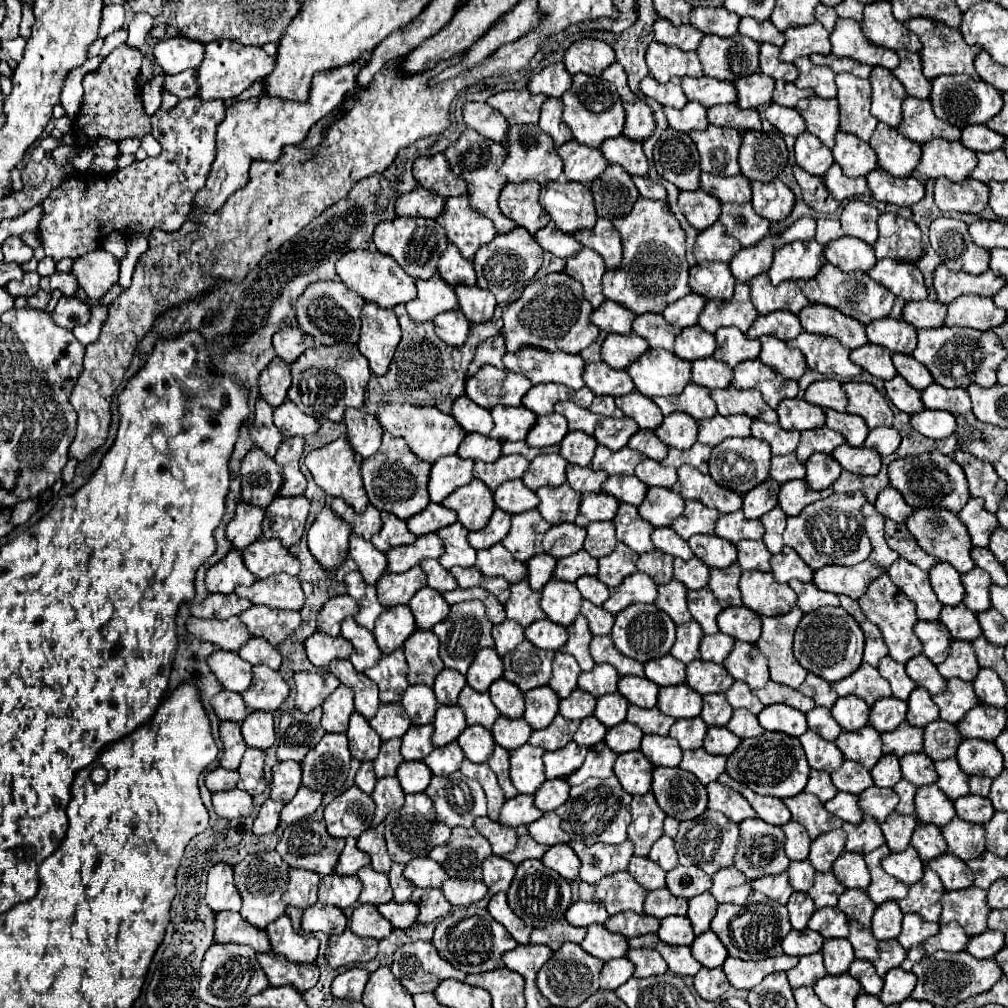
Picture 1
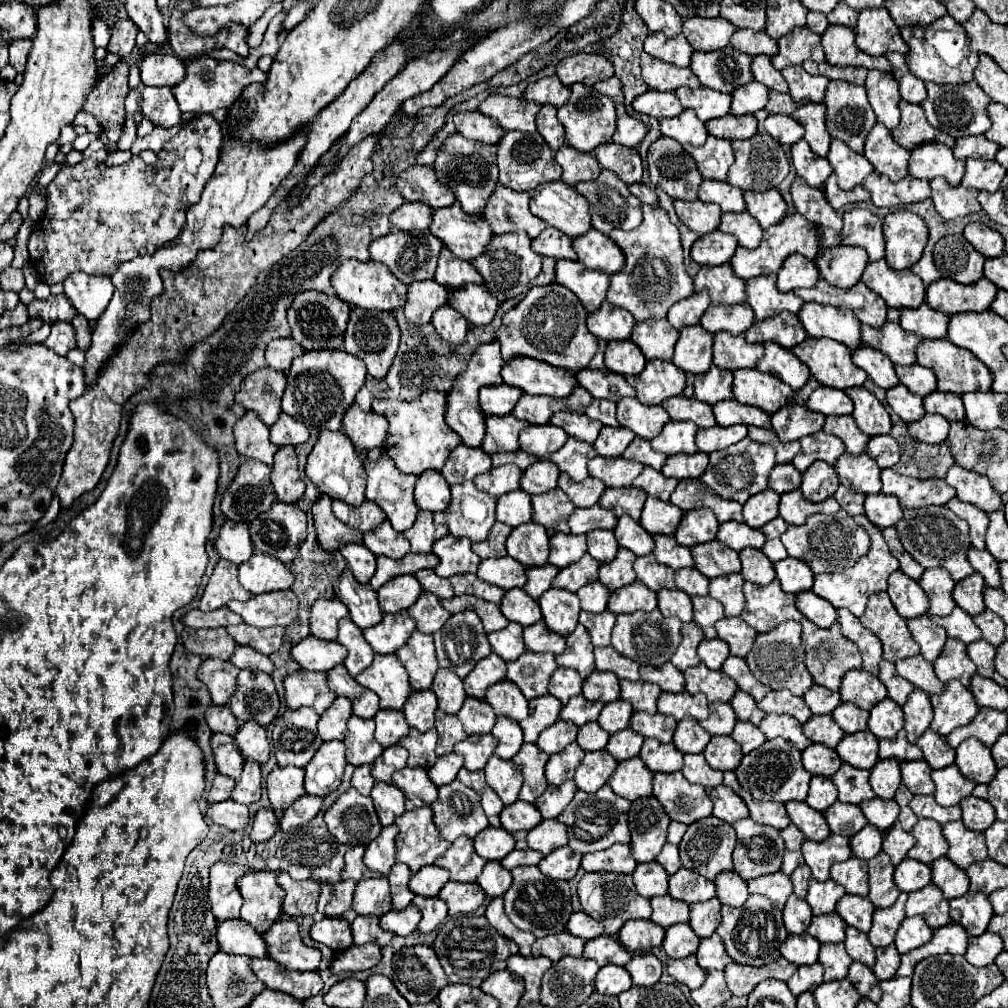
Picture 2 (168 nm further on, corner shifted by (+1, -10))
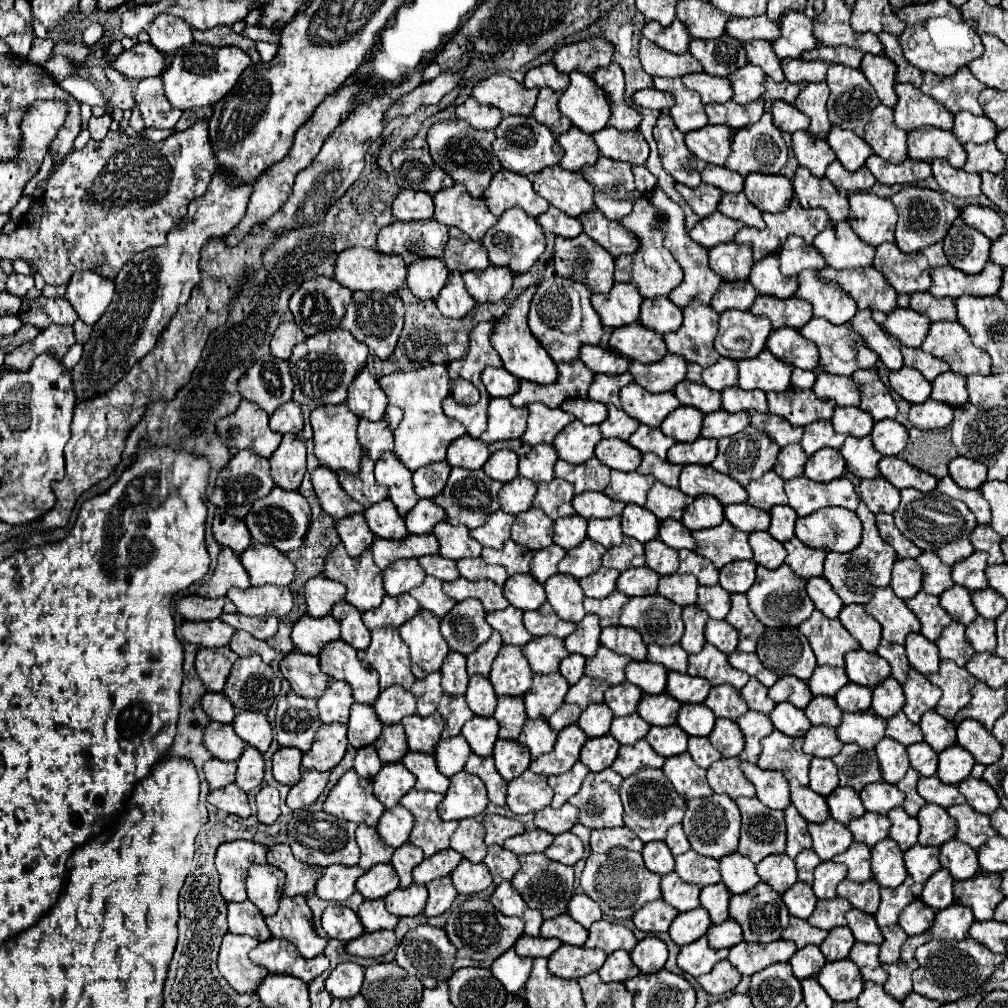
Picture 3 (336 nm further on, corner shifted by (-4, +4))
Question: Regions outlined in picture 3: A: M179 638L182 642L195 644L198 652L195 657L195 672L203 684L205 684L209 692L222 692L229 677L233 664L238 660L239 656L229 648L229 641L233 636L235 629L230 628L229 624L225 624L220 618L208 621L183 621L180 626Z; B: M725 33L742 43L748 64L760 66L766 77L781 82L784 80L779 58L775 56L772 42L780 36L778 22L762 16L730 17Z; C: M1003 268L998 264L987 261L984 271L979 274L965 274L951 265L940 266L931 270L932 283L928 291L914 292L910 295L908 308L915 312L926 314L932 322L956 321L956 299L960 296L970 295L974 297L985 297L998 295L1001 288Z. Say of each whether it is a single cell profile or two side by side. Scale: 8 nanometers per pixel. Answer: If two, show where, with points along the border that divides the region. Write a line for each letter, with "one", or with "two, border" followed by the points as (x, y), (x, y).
A: two, border (228, 645), (213, 647), (198, 647)
B: two, border (742, 43), (751, 39), (766, 39), (771, 43)
C: two, border (927, 291), (937, 297), (947, 296), (955, 299)

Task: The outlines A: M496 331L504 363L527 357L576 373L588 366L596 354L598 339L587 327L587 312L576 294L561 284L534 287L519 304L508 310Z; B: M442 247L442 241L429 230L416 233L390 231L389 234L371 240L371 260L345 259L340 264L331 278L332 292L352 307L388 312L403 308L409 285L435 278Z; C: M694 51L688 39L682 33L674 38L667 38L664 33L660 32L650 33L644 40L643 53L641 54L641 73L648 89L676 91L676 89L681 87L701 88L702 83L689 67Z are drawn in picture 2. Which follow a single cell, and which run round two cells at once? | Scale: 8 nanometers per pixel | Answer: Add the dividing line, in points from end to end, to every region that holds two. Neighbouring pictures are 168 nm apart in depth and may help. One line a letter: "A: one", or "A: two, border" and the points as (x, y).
A: one
B: two, border (371, 260), (381, 261), (406, 287)
C: two, border (643, 51), (645, 50), (672, 64), (688, 67)

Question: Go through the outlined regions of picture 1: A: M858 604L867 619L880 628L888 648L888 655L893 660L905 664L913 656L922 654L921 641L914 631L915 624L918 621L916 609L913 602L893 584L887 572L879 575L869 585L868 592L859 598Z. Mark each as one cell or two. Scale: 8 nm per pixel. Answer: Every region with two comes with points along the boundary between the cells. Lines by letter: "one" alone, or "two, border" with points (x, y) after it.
A: one

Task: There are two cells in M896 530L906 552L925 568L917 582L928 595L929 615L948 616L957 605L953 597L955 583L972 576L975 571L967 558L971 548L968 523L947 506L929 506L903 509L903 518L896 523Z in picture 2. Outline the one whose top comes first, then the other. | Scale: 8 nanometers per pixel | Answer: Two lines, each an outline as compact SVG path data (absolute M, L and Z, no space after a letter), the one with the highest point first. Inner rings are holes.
M929 506L917 509L903 509L903 518L896 523L896 530L906 552L925 569L941 568L948 571L953 582L958 583L974 571L968 562L971 548L969 526L958 518L947 506Z
M939 567L925 569L917 582L928 595L929 615L948 616L956 609L957 604L953 597L955 582L948 571Z

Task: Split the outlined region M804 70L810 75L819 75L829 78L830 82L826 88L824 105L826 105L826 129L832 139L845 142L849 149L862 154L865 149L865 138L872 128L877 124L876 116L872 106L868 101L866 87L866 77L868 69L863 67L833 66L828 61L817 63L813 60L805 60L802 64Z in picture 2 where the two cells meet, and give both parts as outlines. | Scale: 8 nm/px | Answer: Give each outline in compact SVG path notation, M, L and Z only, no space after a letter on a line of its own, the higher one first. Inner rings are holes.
M805 60L802 64L804 70L810 75L825 76L832 80L849 82L850 84L863 85L866 83L868 69L863 67L850 66L833 66L828 61L817 63L813 60Z
M832 80L826 88L824 99L826 105L826 129L832 139L845 142L849 149L862 154L865 149L865 138L877 124L876 116L868 101L866 87L864 85L850 84L839 80Z

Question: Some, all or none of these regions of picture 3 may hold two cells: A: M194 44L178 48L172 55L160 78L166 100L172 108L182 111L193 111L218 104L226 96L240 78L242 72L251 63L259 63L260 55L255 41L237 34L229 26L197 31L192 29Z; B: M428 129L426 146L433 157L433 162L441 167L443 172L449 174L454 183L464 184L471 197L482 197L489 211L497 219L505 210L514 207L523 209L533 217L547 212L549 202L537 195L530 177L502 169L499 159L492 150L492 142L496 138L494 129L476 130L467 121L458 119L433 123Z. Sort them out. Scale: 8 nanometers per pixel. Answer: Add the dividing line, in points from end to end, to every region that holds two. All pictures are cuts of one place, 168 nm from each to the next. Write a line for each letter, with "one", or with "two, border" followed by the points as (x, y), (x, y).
A: two, border (194, 42), (197, 41), (213, 46), (234, 45), (240, 47), (253, 61)
B: two, border (502, 169), (490, 180), (481, 194), (482, 196)

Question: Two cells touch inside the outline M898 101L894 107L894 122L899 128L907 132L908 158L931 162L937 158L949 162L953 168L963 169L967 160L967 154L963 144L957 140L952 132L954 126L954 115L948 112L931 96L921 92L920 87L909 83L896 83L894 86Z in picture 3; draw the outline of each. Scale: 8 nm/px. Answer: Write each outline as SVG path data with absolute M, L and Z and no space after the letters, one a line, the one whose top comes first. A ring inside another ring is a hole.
M896 83L894 86L898 101L894 107L894 122L909 133L922 126L934 126L940 130L952 131L954 115L948 112L931 96L921 92L920 87L909 83Z
M922 126L907 133L908 158L931 162L937 158L949 162L953 168L963 169L967 154L963 144L952 131L934 126Z

